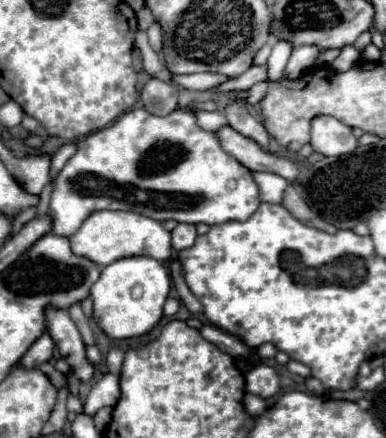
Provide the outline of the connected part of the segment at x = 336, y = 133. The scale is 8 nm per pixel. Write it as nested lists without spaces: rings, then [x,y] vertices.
[[[317,116],[311,124],[311,146],[323,156],[343,156],[357,148],[357,138],[337,118]]]

